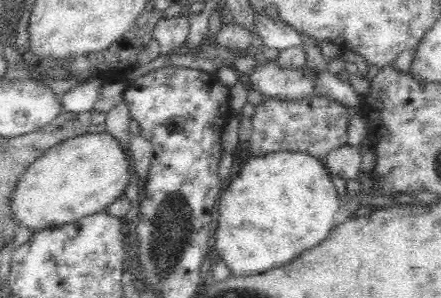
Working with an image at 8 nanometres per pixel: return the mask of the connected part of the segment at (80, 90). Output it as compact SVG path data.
M94 76L84 83L74 85L59 96L62 109L72 113L91 112L100 97L104 83L103 79Z

